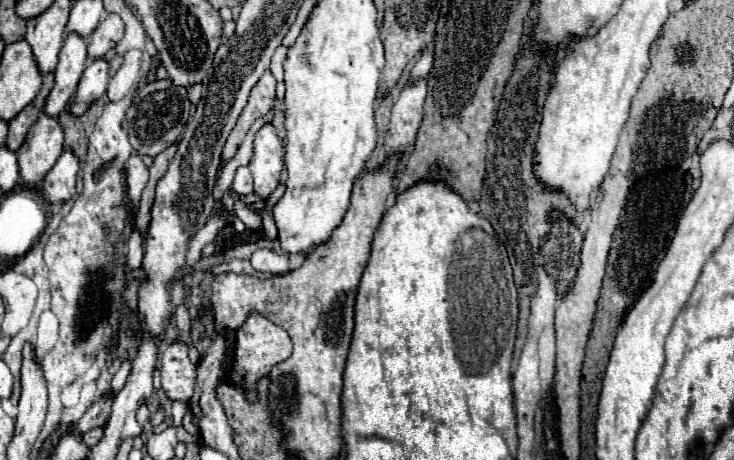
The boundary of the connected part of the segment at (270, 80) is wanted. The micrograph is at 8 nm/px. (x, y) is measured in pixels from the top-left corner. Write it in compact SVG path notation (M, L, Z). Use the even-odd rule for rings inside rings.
M265 70L265 74L253 86L249 100L247 100L247 106L243 108L235 128L229 132L229 138L227 138L225 148L223 148L223 164L235 156L235 152L237 152L239 144L243 142L245 134L249 132L251 124L257 118L265 116L273 108L273 104L275 104L275 78L273 78L271 70Z

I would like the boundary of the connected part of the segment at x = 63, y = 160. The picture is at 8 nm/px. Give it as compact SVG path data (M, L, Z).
M65 148L55 166L43 178L43 194L51 204L65 202L75 194L75 178L79 170L79 158L73 150Z

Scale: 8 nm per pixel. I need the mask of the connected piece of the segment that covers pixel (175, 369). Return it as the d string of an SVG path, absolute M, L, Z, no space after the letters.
M173 342L161 354L161 388L171 400L189 402L196 382L196 365L189 360L189 346Z

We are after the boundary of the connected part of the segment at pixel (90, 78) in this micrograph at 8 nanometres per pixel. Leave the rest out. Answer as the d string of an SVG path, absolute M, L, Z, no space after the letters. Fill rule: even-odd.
M97 58L87 64L71 104L73 114L83 114L95 100L99 100L105 94L109 82L109 68L111 64L105 58Z

